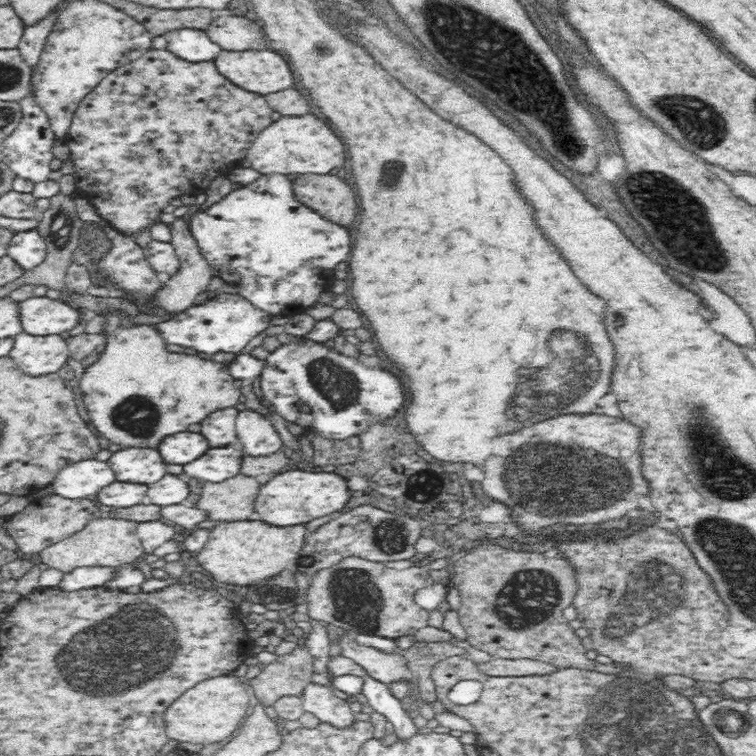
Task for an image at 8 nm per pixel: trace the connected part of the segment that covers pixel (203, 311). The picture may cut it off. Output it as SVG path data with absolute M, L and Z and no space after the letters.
M219 291L216 296L205 303L192 305L190 308L175 314L171 319L157 324L161 330L161 337L168 346L178 344L184 348L194 348L204 354L240 354L246 344L271 326L272 314L260 310L246 302L246 298L238 296L238 293L224 294Z

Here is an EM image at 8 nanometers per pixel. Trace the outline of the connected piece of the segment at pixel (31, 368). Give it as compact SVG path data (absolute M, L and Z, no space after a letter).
M22 331L14 338L10 358L16 366L30 376L42 376L58 372L69 363L69 348L66 335L35 337Z

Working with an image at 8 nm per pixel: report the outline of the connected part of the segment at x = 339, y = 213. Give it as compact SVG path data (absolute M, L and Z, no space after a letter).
M302 174L294 180L294 194L298 202L318 210L324 218L346 226L358 214L358 202L354 190L338 176Z

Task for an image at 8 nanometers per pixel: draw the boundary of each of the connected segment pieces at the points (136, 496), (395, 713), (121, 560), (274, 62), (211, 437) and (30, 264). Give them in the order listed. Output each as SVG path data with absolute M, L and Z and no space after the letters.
M114 482L98 492L98 500L106 506L118 507L125 511L129 506L146 504L148 500L146 490L148 490L146 484Z
M366 676L363 677L360 693L366 697L369 710L384 715L393 724L398 741L408 740L417 733L414 720L410 718L401 700L392 695L388 684Z
M94 518L86 526L57 544L41 551L39 562L64 573L72 572L78 566L122 566L130 564L145 553L142 542L138 540L137 522L124 518Z
M222 50L222 54L218 54L218 58L215 58L214 61L222 76L232 80L236 86L263 97L270 92L294 88L294 80L292 80L292 72L288 68L288 62L272 50L246 50L244 52Z
M234 407L212 412L202 423L201 434L207 438L211 449L238 443L235 419L239 411Z
M36 229L15 233L7 248L7 254L25 271L38 266L46 253L46 241Z

